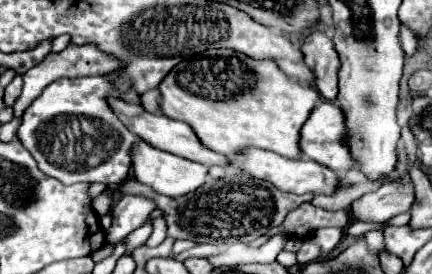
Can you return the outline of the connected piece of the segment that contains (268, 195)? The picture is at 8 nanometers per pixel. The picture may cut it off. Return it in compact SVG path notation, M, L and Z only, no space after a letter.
M226 171L222 179L206 179L206 183L198 191L180 197L160 195L138 183L136 179L126 179L114 191L120 195L140 195L152 199L156 207L164 213L168 237L190 239L194 243L212 243L218 247L230 247L234 243L252 243L254 239L266 235L270 229L278 227L288 215L288 211L292 211L304 201L312 201L314 197L314 193L282 193L268 181L254 179L236 171Z

